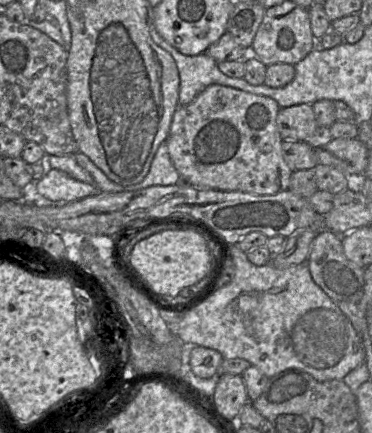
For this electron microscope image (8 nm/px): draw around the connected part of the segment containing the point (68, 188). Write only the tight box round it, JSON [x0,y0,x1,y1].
[37,153,101,202]

